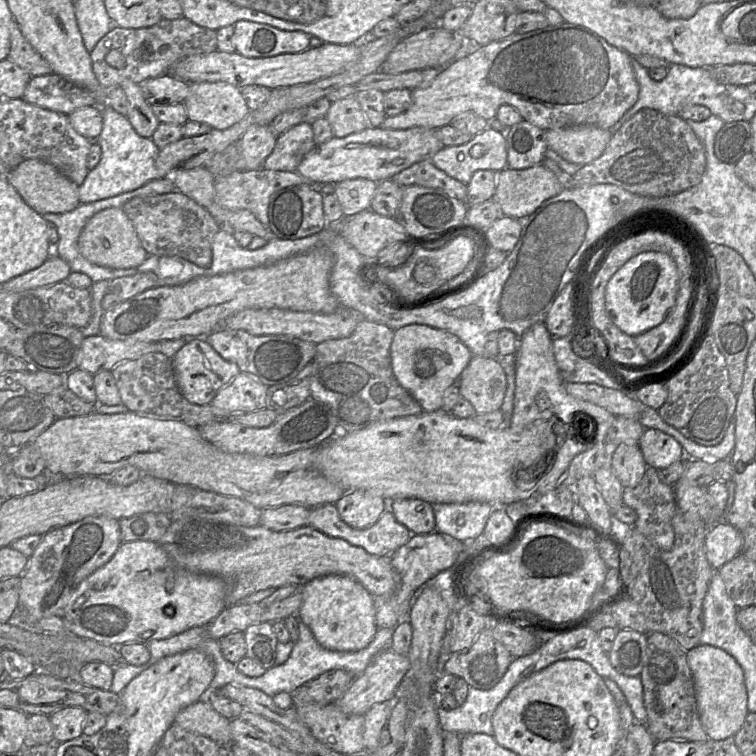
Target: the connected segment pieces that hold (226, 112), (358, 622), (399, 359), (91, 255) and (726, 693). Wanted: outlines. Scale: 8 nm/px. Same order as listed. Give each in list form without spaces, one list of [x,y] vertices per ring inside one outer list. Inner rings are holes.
[[[224,82],[191,83],[184,103],[188,120],[225,130],[246,117],[250,111],[241,90]]]
[[[340,574],[314,578],[300,586],[302,603],[299,620],[313,633],[317,642],[329,650],[353,652],[368,646],[378,626],[375,619],[374,598],[356,579]]]
[[[409,324],[395,330],[390,356],[397,381],[420,403],[424,412],[441,410],[445,391],[460,378],[473,357],[456,335],[422,324]]]
[[[117,207],[104,209],[88,220],[79,236],[78,248],[89,262],[115,269],[136,268],[148,257],[132,222],[125,212]]]
[[[698,644],[688,650],[687,661],[694,679],[700,720],[708,738],[713,742],[733,738],[749,713],[742,667],[725,650],[708,644]]]

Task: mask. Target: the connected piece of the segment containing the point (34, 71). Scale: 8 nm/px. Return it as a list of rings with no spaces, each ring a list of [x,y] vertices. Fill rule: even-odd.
[[[14,19],[11,25],[10,53],[7,58],[26,70],[32,77],[47,75],[53,72],[49,63],[22,35]]]

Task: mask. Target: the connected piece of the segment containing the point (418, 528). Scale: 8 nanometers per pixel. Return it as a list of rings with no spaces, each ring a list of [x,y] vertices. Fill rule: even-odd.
[[[397,498],[392,500],[391,511],[413,534],[430,534],[436,531],[433,506],[427,501]]]

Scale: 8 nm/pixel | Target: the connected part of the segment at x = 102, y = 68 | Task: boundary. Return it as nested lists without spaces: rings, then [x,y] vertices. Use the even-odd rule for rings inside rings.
[[[185,17],[174,20],[163,18],[147,28],[126,29],[115,26],[90,52],[93,72],[100,89],[104,91],[119,86],[124,80],[142,84],[148,79],[168,74],[169,68],[180,59],[216,51],[216,31],[199,26]]]

